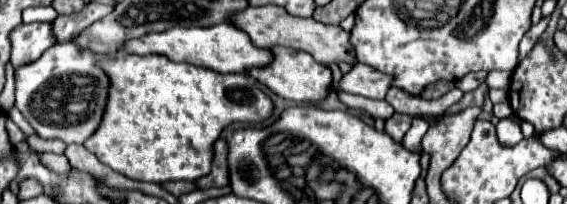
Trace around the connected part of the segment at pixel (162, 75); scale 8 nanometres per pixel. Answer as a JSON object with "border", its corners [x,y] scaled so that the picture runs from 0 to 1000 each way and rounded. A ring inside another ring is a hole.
{"border":[[[213,260],[196,299],[175,299],[175,328],[192,377],[192,456],[182,583],[171,642],[146,701],[171,779],[199,838],[238,887],[291,897],[291,887],[344,887],[372,828],[372,721],[386,652],[407,603],[457,613],[481,554],[478,485],[457,436],[446,436],[443,377],[422,358],[393,377],[330,309],[309,309],[287,270],[228,270]]]}

